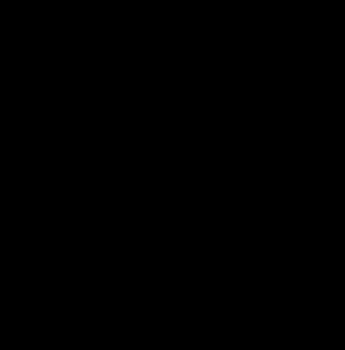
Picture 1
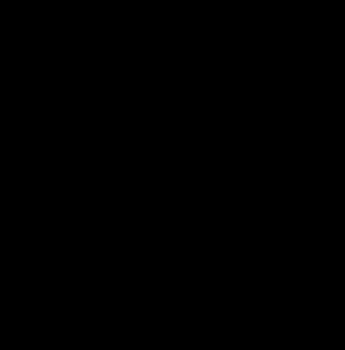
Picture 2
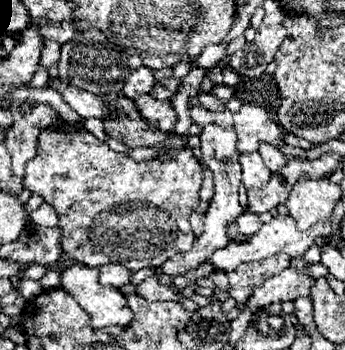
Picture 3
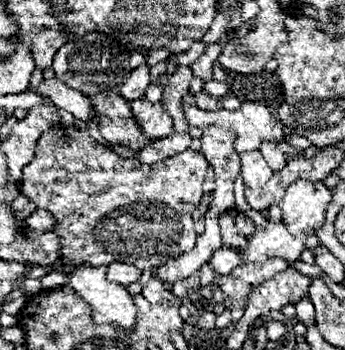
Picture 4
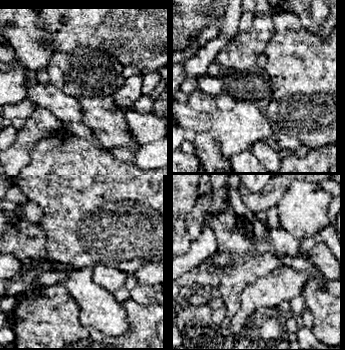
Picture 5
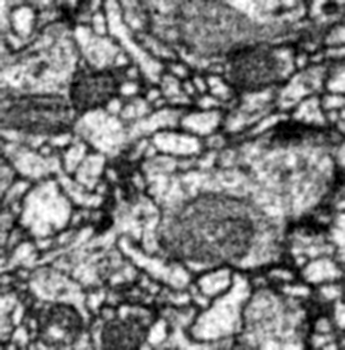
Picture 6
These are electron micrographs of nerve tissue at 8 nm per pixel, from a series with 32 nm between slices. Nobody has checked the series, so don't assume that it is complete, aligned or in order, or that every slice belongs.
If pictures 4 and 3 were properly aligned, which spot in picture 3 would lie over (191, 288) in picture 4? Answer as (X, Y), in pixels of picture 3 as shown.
(193, 282)

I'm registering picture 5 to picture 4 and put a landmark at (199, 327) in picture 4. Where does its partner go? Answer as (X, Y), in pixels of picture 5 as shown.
(197, 321)

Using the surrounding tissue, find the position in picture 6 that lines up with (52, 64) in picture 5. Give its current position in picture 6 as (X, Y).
(292, 52)

